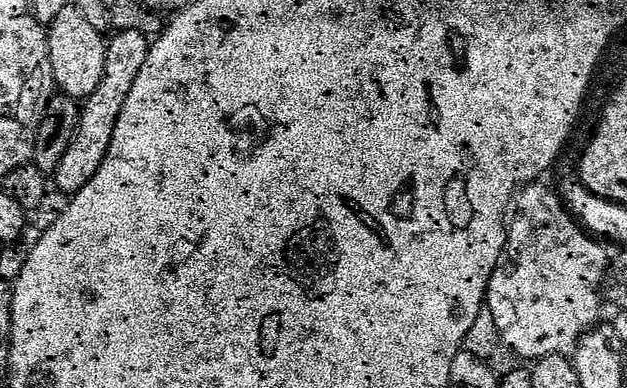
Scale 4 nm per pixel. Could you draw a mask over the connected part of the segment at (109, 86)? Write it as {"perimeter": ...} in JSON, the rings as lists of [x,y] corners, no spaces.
{"perimeter":[[[118,29],[107,38],[102,79],[98,79],[98,87],[94,87],[94,91],[83,98],[78,127],[54,174],[54,185],[59,192],[69,195],[77,193],[90,179],[90,175],[98,171],[102,159],[106,159],[106,147],[110,147],[110,139],[114,139],[114,123],[118,123],[118,111],[122,111],[122,103],[126,103],[126,94],[130,92],[134,78],[145,72],[148,41],[149,38],[138,29]]]}

